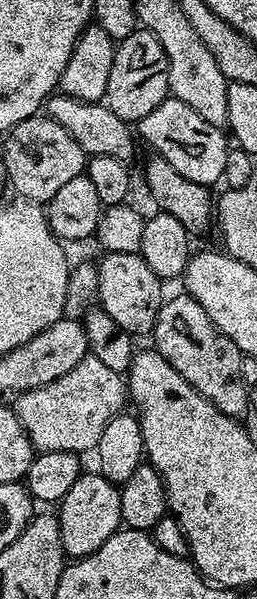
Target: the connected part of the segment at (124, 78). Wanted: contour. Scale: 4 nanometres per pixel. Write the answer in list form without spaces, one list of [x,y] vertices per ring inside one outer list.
[[[138,28],[131,36],[120,39],[115,46],[115,60],[111,60],[111,77],[107,79],[104,103],[119,116],[119,120],[137,124],[163,104],[169,92],[169,65],[163,44],[149,30]]]

